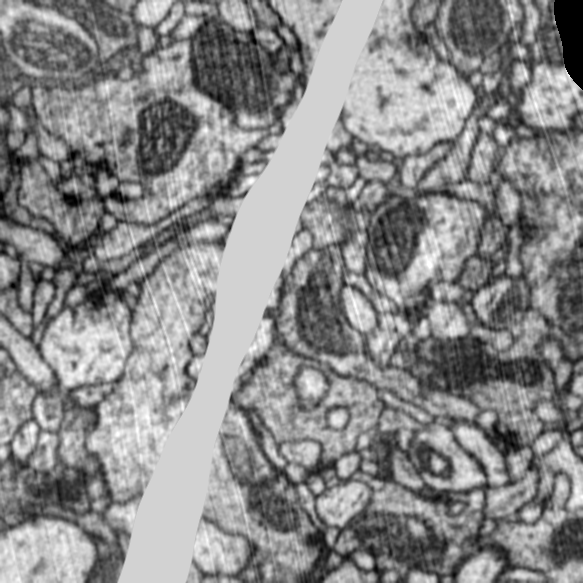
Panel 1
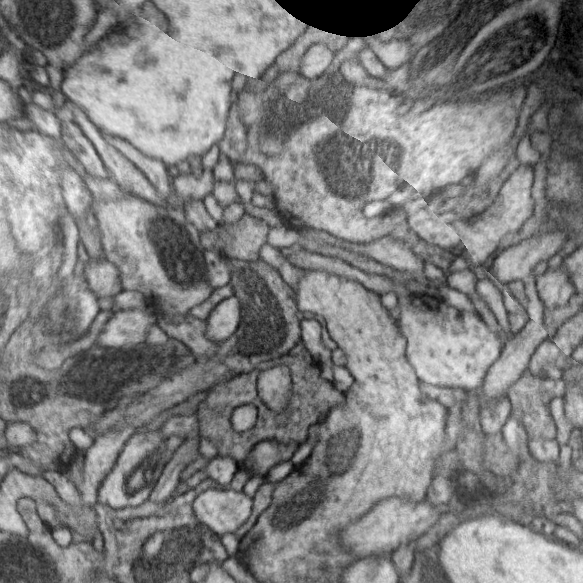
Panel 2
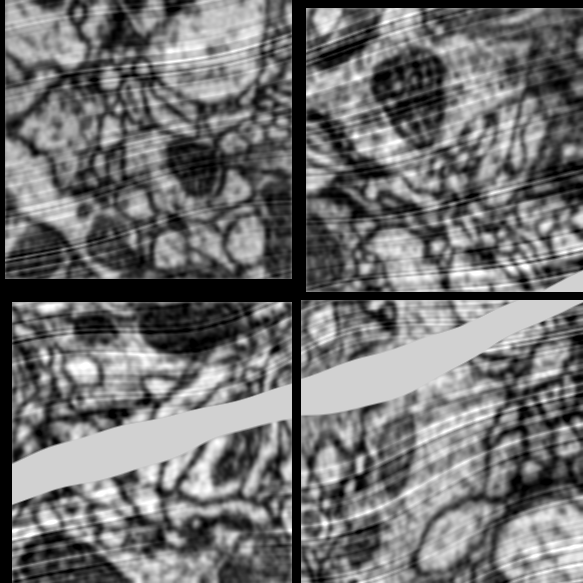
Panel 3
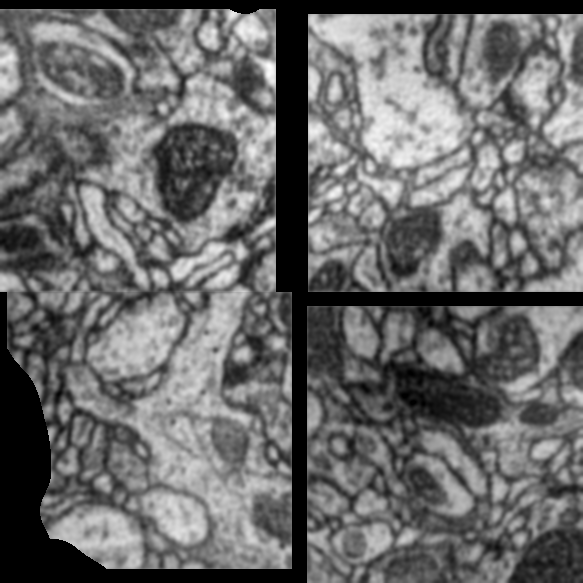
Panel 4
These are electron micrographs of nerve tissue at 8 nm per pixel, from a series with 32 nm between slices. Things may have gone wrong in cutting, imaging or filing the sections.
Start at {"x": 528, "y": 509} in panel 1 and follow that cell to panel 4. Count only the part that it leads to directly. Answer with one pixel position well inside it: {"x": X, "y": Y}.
{"x": 520, "y": 539}

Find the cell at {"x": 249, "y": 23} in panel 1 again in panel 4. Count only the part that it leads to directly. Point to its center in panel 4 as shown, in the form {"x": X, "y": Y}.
{"x": 252, "y": 31}

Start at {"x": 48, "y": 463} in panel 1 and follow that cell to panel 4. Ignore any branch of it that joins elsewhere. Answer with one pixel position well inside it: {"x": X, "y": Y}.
{"x": 69, "y": 464}

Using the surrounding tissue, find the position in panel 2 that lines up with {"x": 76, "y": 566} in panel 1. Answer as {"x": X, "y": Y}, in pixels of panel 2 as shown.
{"x": 462, "y": 567}

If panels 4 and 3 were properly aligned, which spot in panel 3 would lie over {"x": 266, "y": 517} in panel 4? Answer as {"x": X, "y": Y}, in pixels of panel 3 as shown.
{"x": 369, "y": 547}

